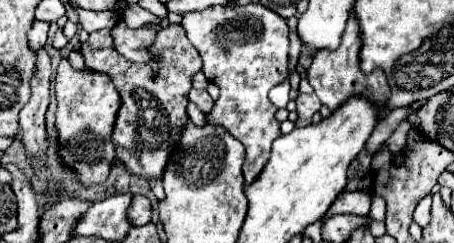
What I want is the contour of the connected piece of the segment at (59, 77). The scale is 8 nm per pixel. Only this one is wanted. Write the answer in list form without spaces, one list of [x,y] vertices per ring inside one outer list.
[[[62,59],[54,79],[54,91],[58,99],[56,109],[56,133],[58,133],[58,157],[64,167],[74,171],[76,181],[84,187],[104,183],[110,167],[116,161],[116,147],[112,143],[112,131],[116,123],[122,99],[106,73],[76,71],[68,59]]]

